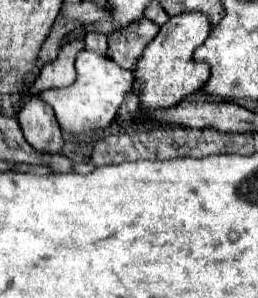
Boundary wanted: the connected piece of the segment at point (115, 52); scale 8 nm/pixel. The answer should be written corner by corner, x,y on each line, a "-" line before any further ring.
140,19
138,23
114,31
108,35
108,57
114,59
124,69
134,69
138,57
146,49
146,45
158,35
160,27
150,19

